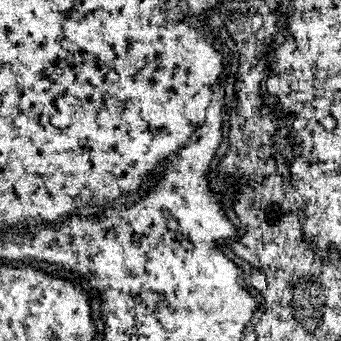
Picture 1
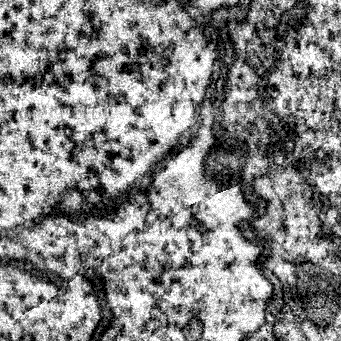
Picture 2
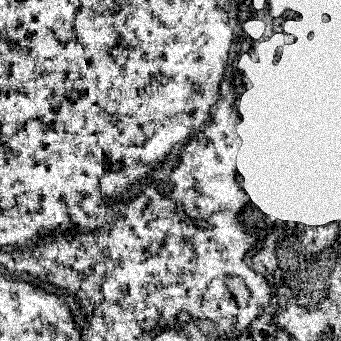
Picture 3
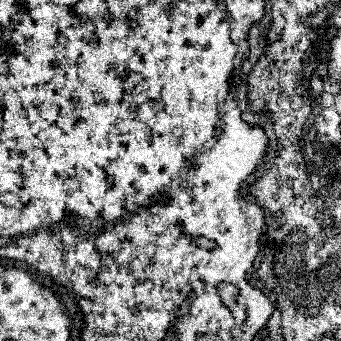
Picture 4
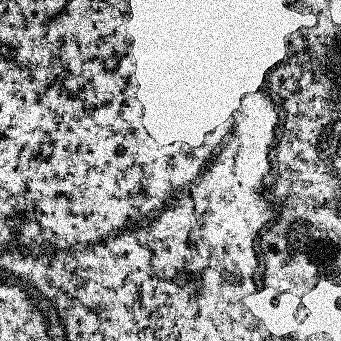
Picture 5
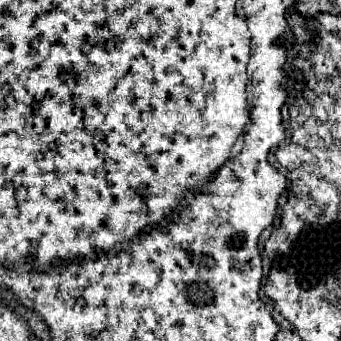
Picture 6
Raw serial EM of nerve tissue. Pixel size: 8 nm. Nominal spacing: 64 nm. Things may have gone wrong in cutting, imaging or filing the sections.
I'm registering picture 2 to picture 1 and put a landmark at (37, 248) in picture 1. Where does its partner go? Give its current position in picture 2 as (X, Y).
(26, 242)

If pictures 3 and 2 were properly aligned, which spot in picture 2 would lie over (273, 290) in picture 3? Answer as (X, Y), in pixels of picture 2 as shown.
(284, 299)

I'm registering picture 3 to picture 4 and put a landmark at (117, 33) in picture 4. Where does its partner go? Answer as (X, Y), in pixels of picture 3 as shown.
(118, 18)

